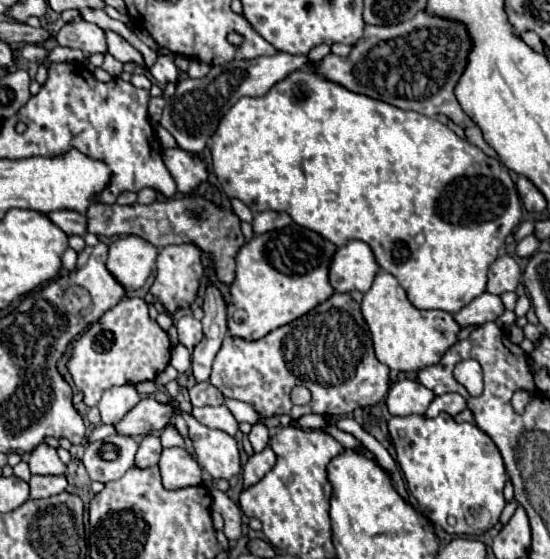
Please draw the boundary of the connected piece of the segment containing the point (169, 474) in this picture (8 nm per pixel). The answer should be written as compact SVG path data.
M181 447L163 449L159 459L159 469L165 489L181 489L203 483L201 467L193 459L193 455Z

